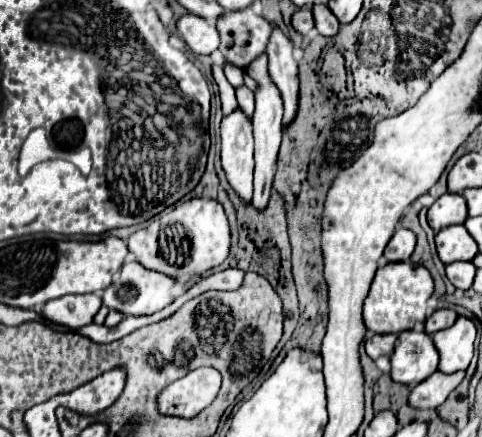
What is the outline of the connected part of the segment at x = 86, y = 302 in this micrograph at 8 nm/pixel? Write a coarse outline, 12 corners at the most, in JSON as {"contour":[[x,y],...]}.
{"contour":[[100,294],[46,302],[44,316],[72,330],[90,324]]}

